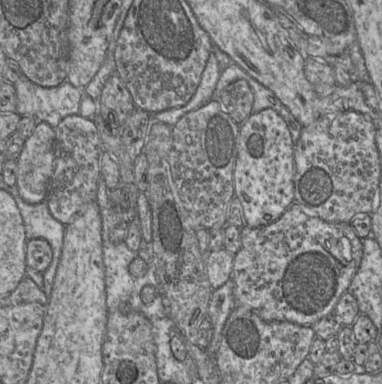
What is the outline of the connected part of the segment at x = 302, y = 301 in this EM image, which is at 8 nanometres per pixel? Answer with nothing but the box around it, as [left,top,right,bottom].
[231,202,363,326]

